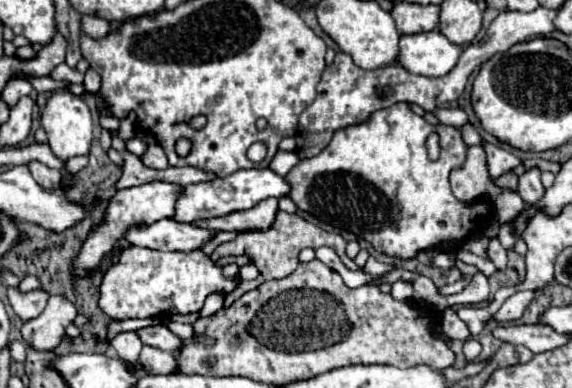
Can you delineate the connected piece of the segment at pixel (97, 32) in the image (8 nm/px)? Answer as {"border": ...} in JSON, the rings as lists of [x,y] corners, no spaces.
{"border":[[[84,16],[82,18],[82,32],[86,32],[92,38],[102,38],[110,30],[110,22],[94,16]]]}

